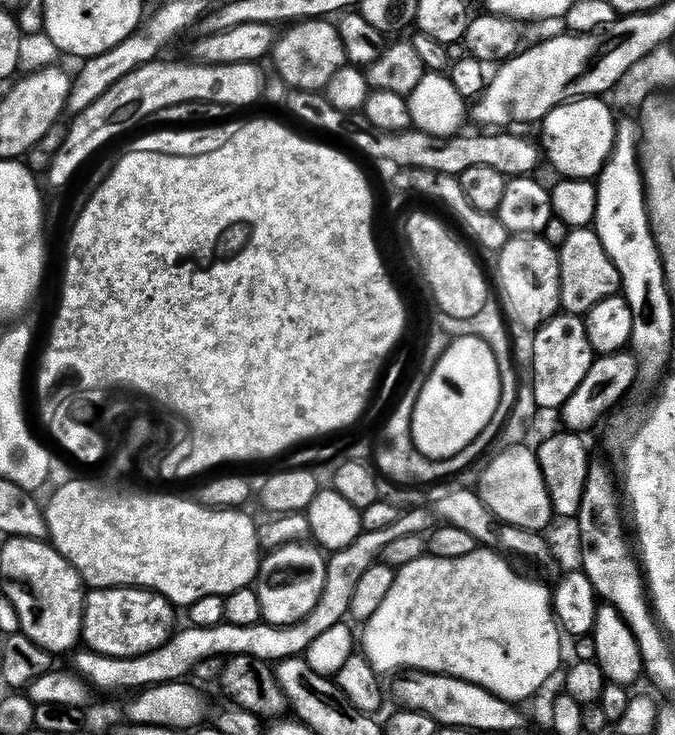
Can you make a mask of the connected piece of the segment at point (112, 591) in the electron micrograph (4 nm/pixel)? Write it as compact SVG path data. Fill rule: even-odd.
M97 588L87 593L84 602L82 640L91 651L110 658L150 654L174 635L176 612L165 596L147 588Z

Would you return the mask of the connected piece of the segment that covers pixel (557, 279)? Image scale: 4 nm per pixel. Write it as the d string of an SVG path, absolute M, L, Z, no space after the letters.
M516 234L507 242L504 249L498 253L500 259L500 300L508 327L517 337L528 336L540 331L549 324L561 311L560 291L562 290L562 270L560 269L560 254L557 245L543 240L540 234Z

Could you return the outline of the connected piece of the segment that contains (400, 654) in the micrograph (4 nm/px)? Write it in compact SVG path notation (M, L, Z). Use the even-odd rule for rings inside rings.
M477 550L466 558L438 558L429 554L399 569L386 602L363 625L362 652L381 674L408 668L413 673L453 676L490 690L503 700L521 702L540 692L560 668L560 636L553 593L536 580L519 576L501 553Z

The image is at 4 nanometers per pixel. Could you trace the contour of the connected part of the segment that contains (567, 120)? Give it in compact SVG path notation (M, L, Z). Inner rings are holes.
M586 96L583 100L574 100L558 106L542 122L544 128L544 142L542 152L554 167L560 171L559 175L574 180L592 180L599 177L600 171L610 157L612 148L616 144L616 126L618 116L612 113L612 108L607 104L607 99ZM572 128L586 128L586 140L590 140L588 148L582 148L582 134L572 134Z

